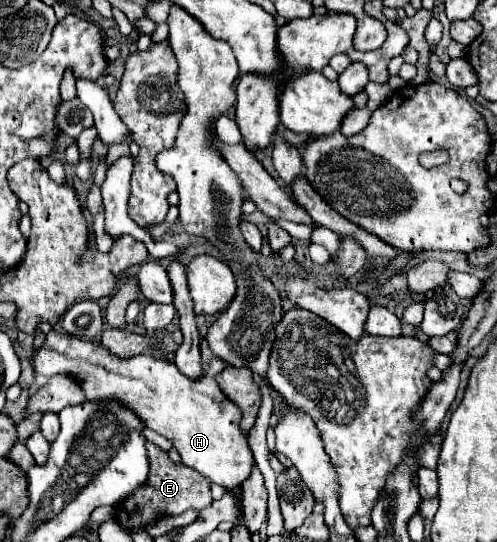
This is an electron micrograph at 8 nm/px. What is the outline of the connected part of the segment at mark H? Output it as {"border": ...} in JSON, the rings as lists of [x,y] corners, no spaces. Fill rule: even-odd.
{"border":[[[52,329],[46,333],[42,349],[32,351],[30,363],[38,375],[72,375],[80,383],[86,401],[118,401],[148,429],[172,441],[174,449],[182,457],[182,463],[196,469],[212,483],[230,489],[242,485],[242,481],[250,475],[254,457],[244,433],[238,427],[240,409],[224,397],[214,381],[214,377],[226,367],[226,363],[218,357],[210,361],[204,377],[192,381],[184,377],[172,361],[154,359],[148,353],[134,355],[130,359],[114,357],[114,353],[100,343],[82,341]]]}

